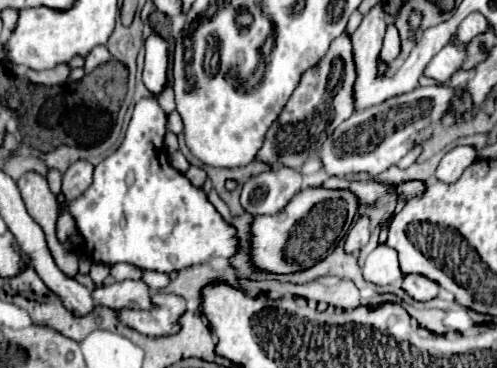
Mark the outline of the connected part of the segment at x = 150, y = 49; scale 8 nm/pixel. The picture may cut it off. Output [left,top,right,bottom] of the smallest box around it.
[144,34,168,90]

